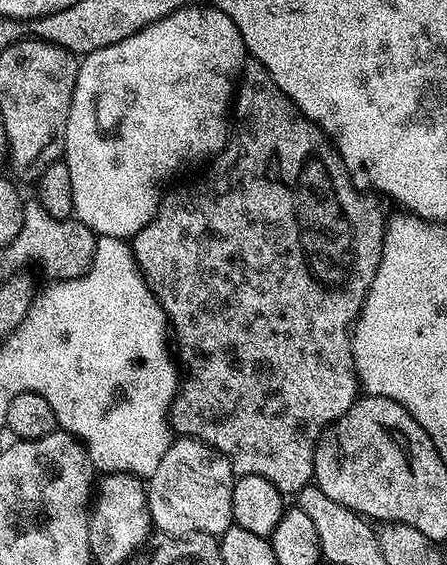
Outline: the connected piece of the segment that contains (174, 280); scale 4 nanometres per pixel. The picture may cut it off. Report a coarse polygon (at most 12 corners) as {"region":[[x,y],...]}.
{"region":[[246,60],[131,239],[177,437],[281,494],[359,396],[387,217]]}

